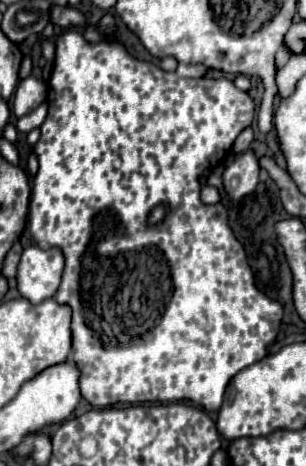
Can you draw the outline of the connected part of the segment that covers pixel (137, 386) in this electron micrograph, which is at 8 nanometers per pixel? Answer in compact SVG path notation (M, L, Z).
M68 30L56 40L56 60L54 70L48 80L48 116L40 126L42 136L34 146L38 154L38 174L34 176L32 196L30 196L30 212L28 212L28 230L34 242L42 250L60 248L66 266L62 274L60 288L54 296L60 304L70 304L72 308L72 340L74 350L70 362L80 370L80 392L82 396L96 408L104 408L116 402L178 402L178 400L192 400L200 404L204 410L220 410L224 390L234 374L242 368L252 366L254 362L266 356L266 348L276 340L280 320L282 320L282 306L276 300L270 300L262 294L256 284L252 270L246 262L244 248L232 234L228 226L226 208L218 204L202 204L200 200L200 174L206 168L218 166L230 146L234 144L236 136L252 124L254 120L254 102L252 98L238 90L232 80L228 78L182 78L176 72L164 72L152 62L142 62L128 54L128 50L114 42L98 42L88 44L80 32Z

